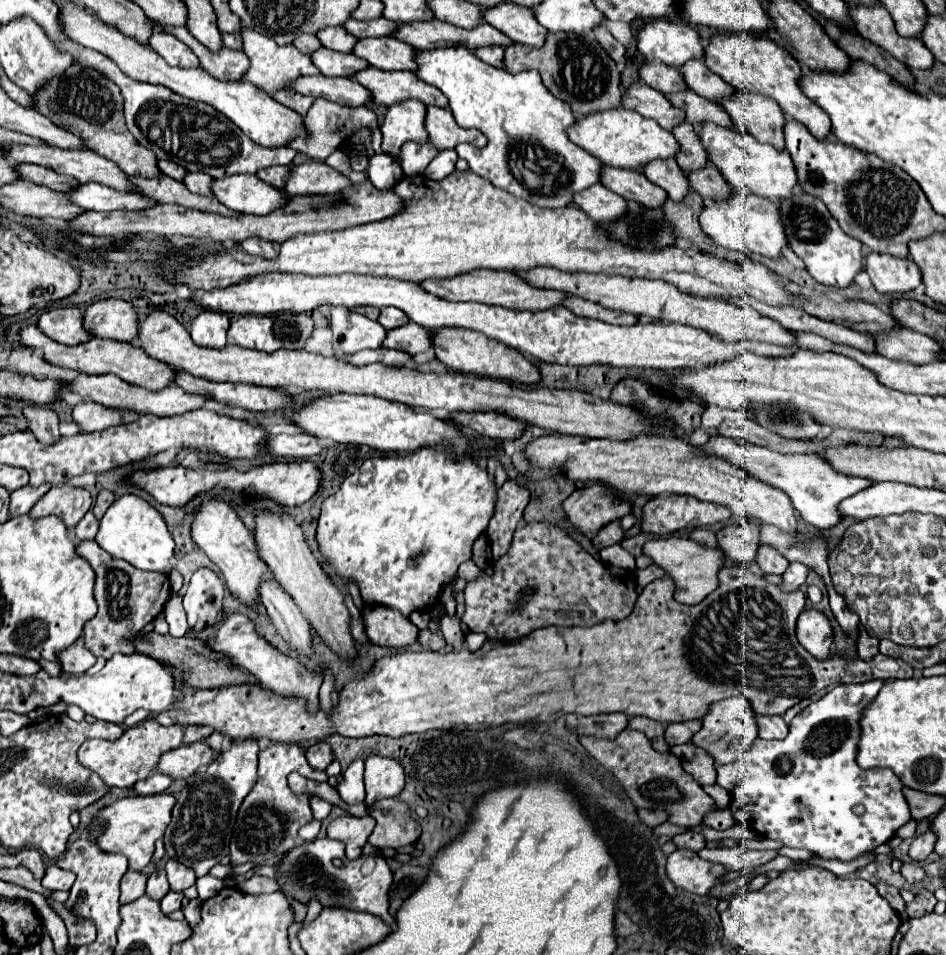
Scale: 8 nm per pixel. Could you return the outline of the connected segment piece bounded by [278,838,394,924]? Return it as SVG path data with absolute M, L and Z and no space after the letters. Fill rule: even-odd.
M322 838L322 840L304 842L302 846L292 848L286 854L286 858L278 870L280 870L280 880L284 882L284 884L280 884L282 890L288 896L292 896L304 904L308 904L308 900L312 896L318 896L322 906L338 906L338 908L348 908L348 910L370 912L370 914L382 918L386 924L392 924L394 918L388 914L388 888L392 884L392 872L390 872L386 860L376 858L376 866L372 868L370 874L362 874L360 868L362 868L362 860L358 860L358 864L352 864L346 860L342 842ZM336 858L344 862L342 868L334 866Z

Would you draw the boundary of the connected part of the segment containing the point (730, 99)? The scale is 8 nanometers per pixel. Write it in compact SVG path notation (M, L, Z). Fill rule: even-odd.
M732 92L722 100L722 106L740 132L784 150L784 114L776 100L756 92Z

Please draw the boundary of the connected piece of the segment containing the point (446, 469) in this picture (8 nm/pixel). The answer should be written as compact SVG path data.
M420 448L416 452L410 452L406 456L378 456L378 458L368 458L344 484L340 486L340 492L332 494L324 504L322 504L322 516L318 520L318 544L320 552L330 560L332 568L336 570L338 576L344 580L354 580L360 586L364 602L376 602L384 604L388 608L400 610L404 616L410 616L414 610L428 610L432 604L438 600L442 594L444 586L450 582L450 578L458 572L458 566L472 556L472 542L488 528L488 522L494 514L496 508L496 484L494 478L490 478L488 470L482 468L472 456L454 456L446 450L440 448Z

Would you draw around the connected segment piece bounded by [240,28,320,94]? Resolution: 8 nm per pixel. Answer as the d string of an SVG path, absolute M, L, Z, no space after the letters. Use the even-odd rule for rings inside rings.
M242 28L240 32L240 40L242 40L242 52L250 58L250 68L244 72L242 80L252 82L254 86L266 90L268 94L282 90L284 84L288 84L288 80L294 80L296 76L308 76L308 74L320 74L320 70L316 70L316 66L312 64L308 54L300 54L292 44L284 44L278 46L272 38L260 36L248 28Z

